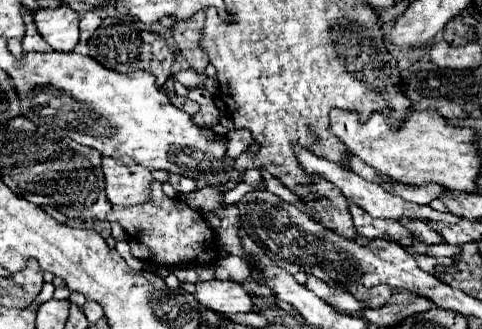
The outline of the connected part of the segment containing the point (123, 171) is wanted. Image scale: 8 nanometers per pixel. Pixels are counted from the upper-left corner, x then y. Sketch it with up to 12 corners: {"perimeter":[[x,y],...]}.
{"perimeter":[[103,158],[105,194],[129,206],[149,198],[147,168]]}

